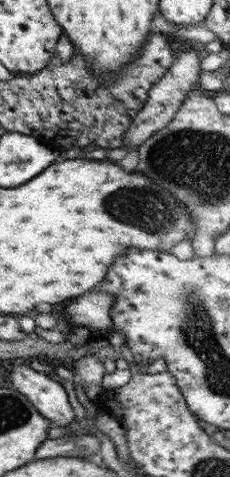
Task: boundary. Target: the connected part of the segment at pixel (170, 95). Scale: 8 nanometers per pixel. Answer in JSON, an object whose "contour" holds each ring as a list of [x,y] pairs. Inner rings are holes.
{"contour":[[[195,50],[184,52],[181,57],[175,60],[166,77],[150,91],[150,98],[146,105],[143,106],[143,109],[134,119],[130,130],[124,135],[124,145],[122,145],[122,147],[139,147],[146,139],[149,139],[151,135],[157,133],[157,131],[161,131],[161,129],[164,129],[171,123],[177,111],[180,111],[181,104],[185,101],[187,95],[191,91],[195,91],[193,88],[195,88],[200,81],[202,70],[201,67],[199,67],[199,62],[199,52]]]}

